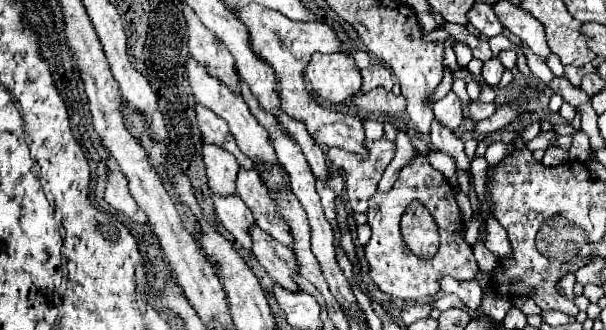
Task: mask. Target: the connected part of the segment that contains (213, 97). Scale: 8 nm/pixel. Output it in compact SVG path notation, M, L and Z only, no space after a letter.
M194 59L186 61L186 69L188 69L188 81L190 81L190 87L192 87L192 93L194 93L196 101L206 105L208 109L212 109L218 117L222 117L228 123L232 135L236 137L236 143L238 143L240 151L246 157L250 157L252 161L258 161L258 157L262 157L262 161L270 161L270 165L274 165L274 173L270 173L270 177L266 177L266 183L268 185L288 185L286 173L282 173L282 165L278 165L278 159L276 159L274 147L270 145L266 129L262 129L262 125L258 125L258 121L252 117L244 99L240 95L236 95L234 91L230 91L226 85L222 85L216 77L208 75L208 71L200 63L196 63Z

